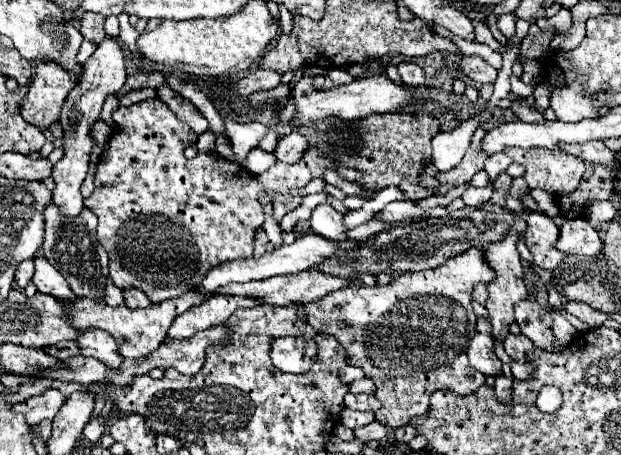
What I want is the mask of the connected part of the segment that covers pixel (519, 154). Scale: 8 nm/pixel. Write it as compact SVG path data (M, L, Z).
M506 148L504 154L526 168L524 180L530 190L542 188L554 196L572 194L584 174L584 162L562 150Z

